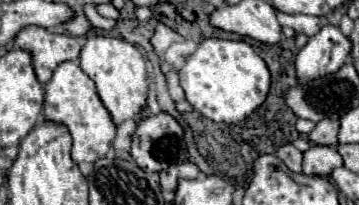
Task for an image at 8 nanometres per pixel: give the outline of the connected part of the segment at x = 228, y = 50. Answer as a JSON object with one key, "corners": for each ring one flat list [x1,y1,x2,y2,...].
{"corners":[[204,39,186,59,178,77,192,107,218,123,244,121,258,105,264,103,270,89,270,71,246,41]]}

